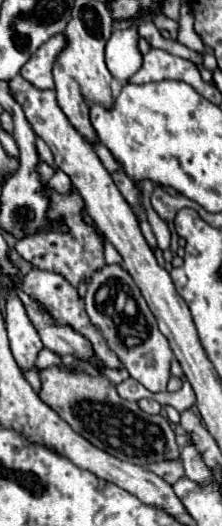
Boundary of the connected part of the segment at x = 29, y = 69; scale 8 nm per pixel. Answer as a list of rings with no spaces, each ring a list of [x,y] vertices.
[[[58,33],[50,37],[32,57],[30,61],[22,67],[20,75],[28,79],[34,87],[38,89],[54,89],[54,77],[52,77],[52,67],[58,57],[58,53],[66,47],[66,35]]]

